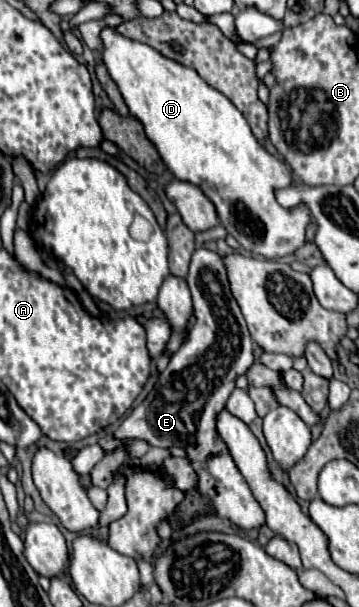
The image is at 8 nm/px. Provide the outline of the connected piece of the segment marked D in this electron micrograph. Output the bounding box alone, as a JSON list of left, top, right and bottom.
[100,25,310,259]

